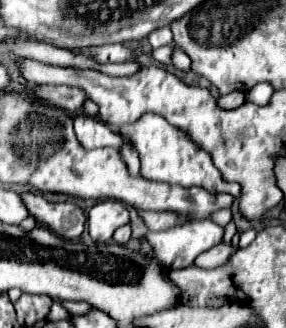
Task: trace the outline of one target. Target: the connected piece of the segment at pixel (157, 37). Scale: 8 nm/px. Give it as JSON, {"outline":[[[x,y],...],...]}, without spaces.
{"outline":[[[167,27],[153,31],[147,39],[149,39],[149,43],[151,43],[153,49],[157,49],[161,45],[173,45],[173,35],[171,35],[171,31]]]}

